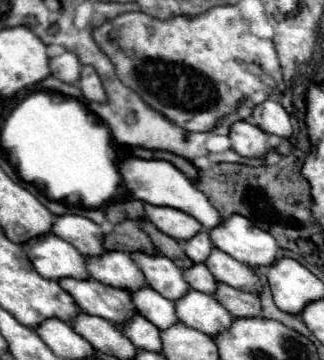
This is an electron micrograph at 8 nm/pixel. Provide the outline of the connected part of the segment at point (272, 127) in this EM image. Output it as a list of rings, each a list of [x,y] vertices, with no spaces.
[[[265,100],[263,104],[257,104],[253,118],[255,118],[255,124],[269,134],[275,134],[281,138],[291,138],[291,134],[293,134],[289,114],[275,100]]]

